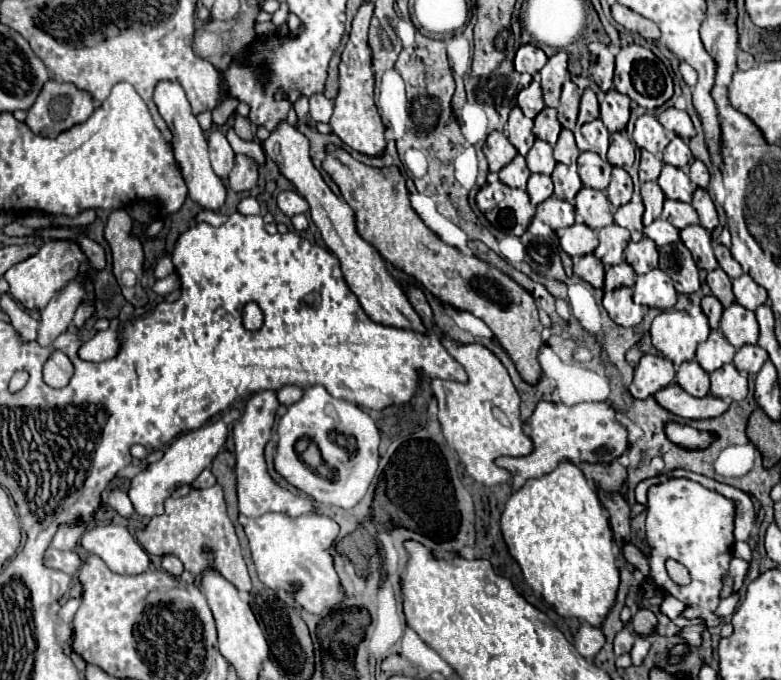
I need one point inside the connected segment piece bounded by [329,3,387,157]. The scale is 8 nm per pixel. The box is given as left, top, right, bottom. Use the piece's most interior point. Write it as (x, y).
(356, 121)

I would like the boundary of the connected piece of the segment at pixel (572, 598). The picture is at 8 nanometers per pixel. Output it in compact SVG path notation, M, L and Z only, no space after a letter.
M563 461L555 471L539 479L529 479L517 493L509 497L501 515L501 531L509 553L521 565L527 585L537 597L543 597L561 617L577 617L593 627L601 627L617 599L619 567L615 563L617 555L609 521L601 513L599 497L593 485L583 477L577 465Z

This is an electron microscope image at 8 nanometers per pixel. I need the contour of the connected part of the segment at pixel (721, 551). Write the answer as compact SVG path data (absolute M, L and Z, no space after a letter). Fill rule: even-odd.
M669 479L665 483L653 485L649 489L649 503L647 503L647 541L651 545L651 577L653 581L663 587L665 591L669 591L673 597L685 601L689 607L685 609L685 617L695 619L701 617L707 621L707 627L715 627L721 623L721 619L715 615L715 609L719 605L719 593L721 593L721 581L723 575L729 569L729 561L733 557L733 523L735 523L735 501L695 483L689 479ZM667 559L675 559L681 565L687 567L689 575L691 575L691 583L687 587L679 587L675 585L667 571L665 571L665 561Z

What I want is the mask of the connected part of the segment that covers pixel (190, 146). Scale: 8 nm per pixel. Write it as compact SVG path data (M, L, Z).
M161 81L155 87L155 95L153 101L161 113L161 117L165 119L165 123L169 125L171 133L173 133L173 157L175 157L175 165L179 167L183 181L189 189L189 197L199 203L205 209L217 211L223 203L225 203L225 185L223 181L215 175L215 171L211 169L209 163L209 151L207 151L207 139L205 133L201 131L197 117L191 113L191 105L185 97L185 91L179 83L169 83L169 81Z

